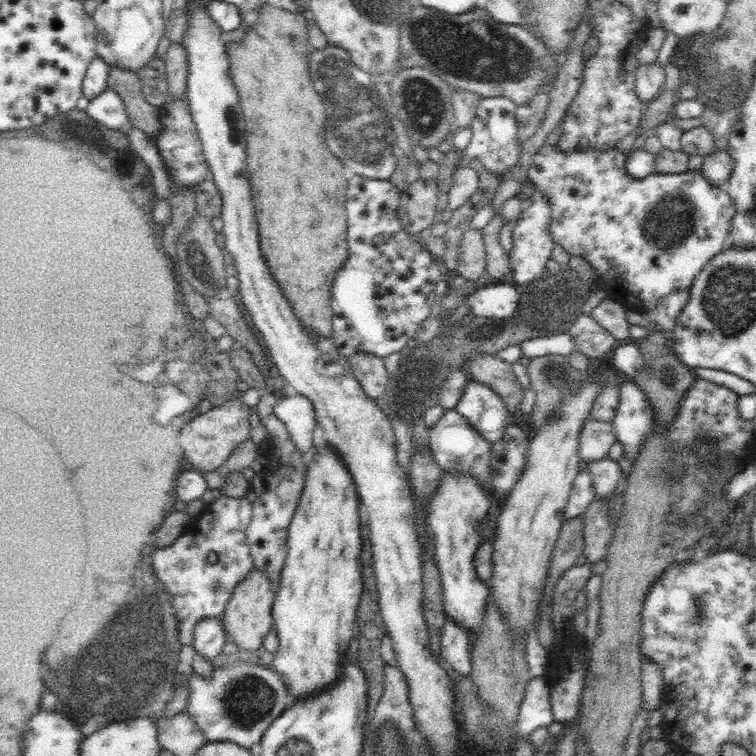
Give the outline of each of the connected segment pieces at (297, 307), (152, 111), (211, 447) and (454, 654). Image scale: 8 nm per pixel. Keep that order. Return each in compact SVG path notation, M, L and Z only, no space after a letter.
M266 3L257 12L256 22L247 26L243 40L233 43L226 40L226 45L230 78L238 91L247 128L246 171L250 177L252 201L258 217L262 254L298 320L330 339L333 335L331 289L338 270L343 268L348 258L345 206L347 180L340 160L326 146L326 110L308 74L311 52L308 25L302 13L293 13Z
M113 63L109 67L106 84L121 97L131 125L143 130L153 142L162 134L162 109L150 104L143 95L137 73L122 70Z
M226 397L222 405L213 407L206 414L194 418L190 424L182 428L180 444L184 448L184 454L193 468L204 474L216 470L231 455L231 452L247 438L251 438L251 428L248 417L251 407L242 399Z
M445 615L440 650L442 659L448 662L458 674L470 676L472 648L473 639L470 633Z

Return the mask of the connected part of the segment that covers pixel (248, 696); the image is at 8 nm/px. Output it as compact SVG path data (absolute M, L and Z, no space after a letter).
M234 661L226 667L214 668L210 679L206 679L192 672L188 677L185 686L188 686L190 696L186 708L188 716L192 717L195 724L200 727L207 741L234 742L242 748L250 749L253 744L261 742L262 735L266 729L281 715L288 700L288 688L284 680L274 668L267 663L264 665L250 664L248 662Z

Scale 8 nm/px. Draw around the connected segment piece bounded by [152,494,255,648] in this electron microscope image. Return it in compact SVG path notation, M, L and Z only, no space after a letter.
M222 494L207 504L198 524L185 530L168 548L154 552L154 572L171 596L172 608L178 620L179 642L184 648L194 644L194 628L202 618L220 618L225 613L234 589L250 570L253 560L245 530L250 524L252 502L246 497L234 498Z

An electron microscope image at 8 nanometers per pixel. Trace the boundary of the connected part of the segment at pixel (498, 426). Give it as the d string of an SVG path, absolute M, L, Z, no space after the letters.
M471 377L467 382L467 389L458 401L455 409L466 418L466 421L474 427L486 441L494 443L500 440L506 428L511 426L512 413L508 410L507 404L489 386L473 380Z

